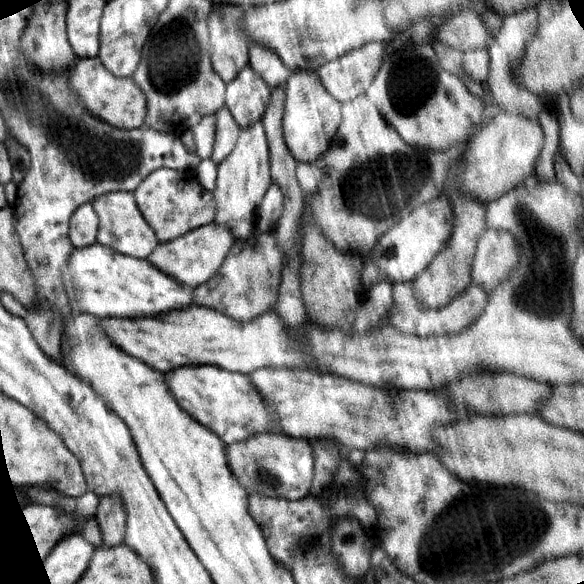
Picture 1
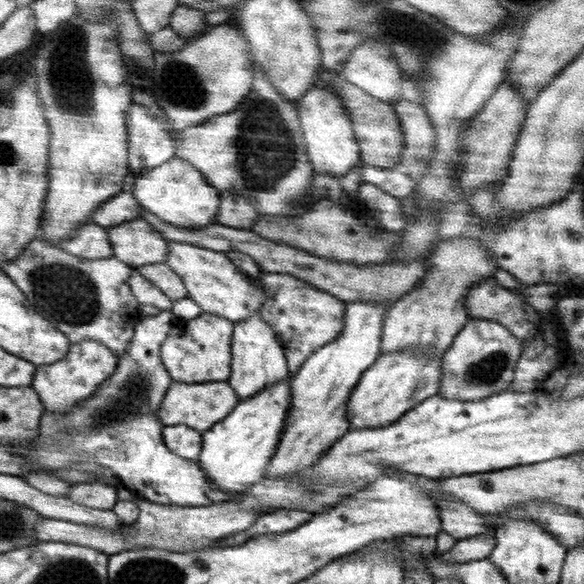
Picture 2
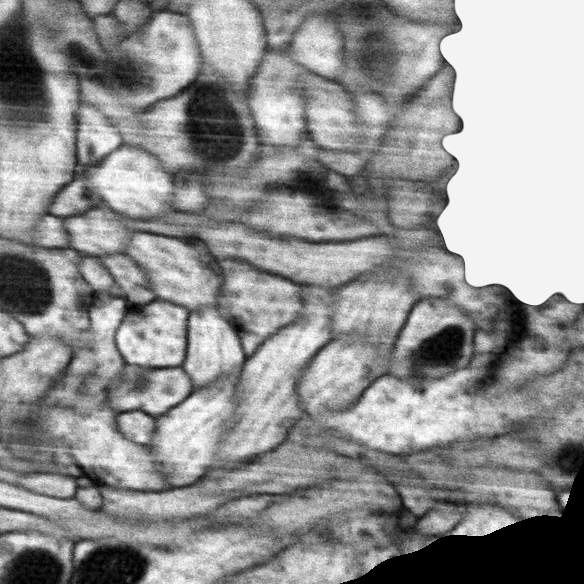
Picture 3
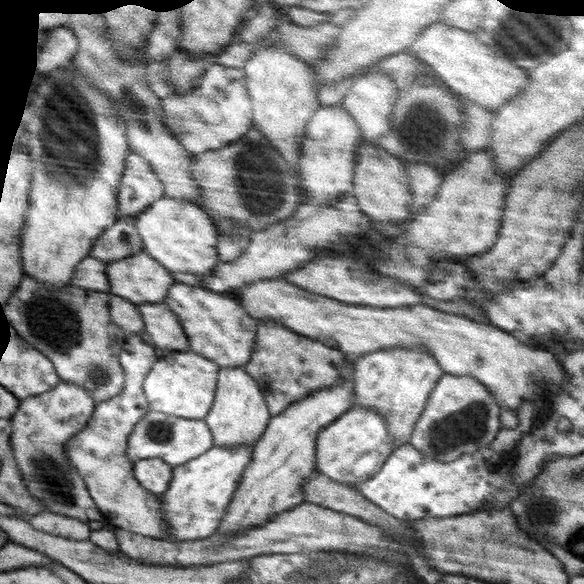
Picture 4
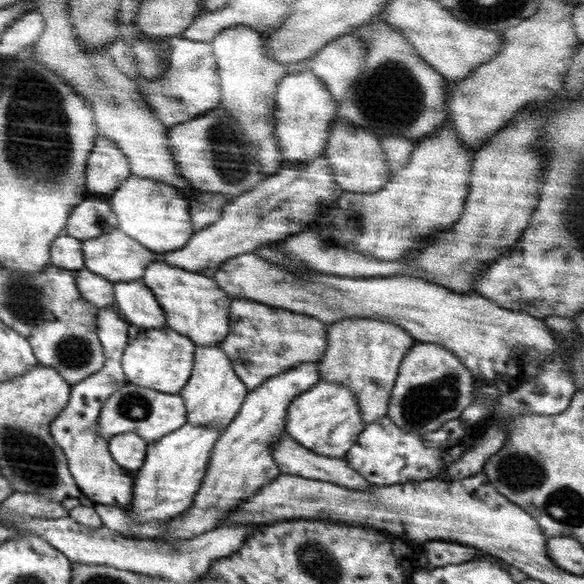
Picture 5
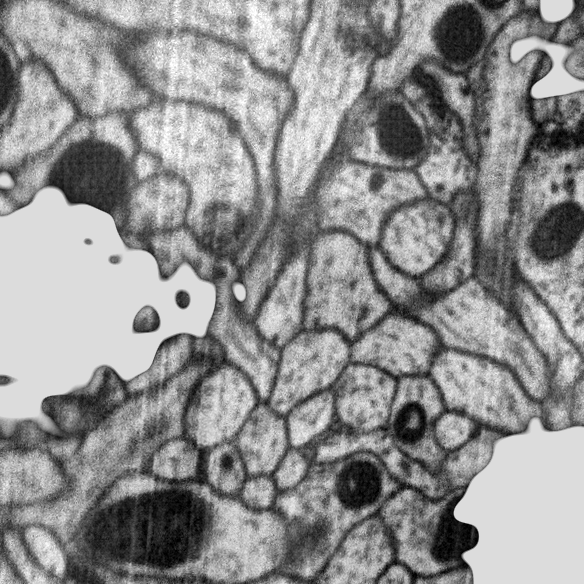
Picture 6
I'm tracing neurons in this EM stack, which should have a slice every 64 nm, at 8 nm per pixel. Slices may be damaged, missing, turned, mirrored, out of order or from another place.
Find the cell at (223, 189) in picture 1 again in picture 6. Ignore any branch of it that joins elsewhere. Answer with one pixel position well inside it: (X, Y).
(309, 362)

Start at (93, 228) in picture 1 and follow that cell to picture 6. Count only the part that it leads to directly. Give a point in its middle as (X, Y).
(454, 428)

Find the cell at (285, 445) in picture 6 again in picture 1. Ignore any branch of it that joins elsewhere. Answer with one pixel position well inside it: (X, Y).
(247, 99)

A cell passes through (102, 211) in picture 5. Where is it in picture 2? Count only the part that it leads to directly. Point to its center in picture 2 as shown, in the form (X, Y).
(123, 208)

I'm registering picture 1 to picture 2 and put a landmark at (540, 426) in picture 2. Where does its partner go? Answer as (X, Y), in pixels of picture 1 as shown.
(232, 547)

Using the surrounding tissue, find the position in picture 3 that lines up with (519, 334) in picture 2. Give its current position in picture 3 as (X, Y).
(474, 308)

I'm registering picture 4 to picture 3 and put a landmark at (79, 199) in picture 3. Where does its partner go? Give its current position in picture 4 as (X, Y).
(118, 243)

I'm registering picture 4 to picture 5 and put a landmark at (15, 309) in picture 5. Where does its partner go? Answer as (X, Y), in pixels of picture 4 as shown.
(42, 330)

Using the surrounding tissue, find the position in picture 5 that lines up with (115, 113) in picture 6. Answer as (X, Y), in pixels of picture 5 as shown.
(454, 124)

